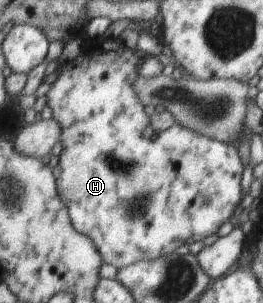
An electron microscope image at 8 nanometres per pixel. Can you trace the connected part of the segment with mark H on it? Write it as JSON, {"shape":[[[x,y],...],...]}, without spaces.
{"shape":[[[116,37],[90,39],[90,43],[81,44],[80,53],[76,59],[68,61],[61,67],[62,73],[46,95],[48,97],[47,105],[52,110],[52,118],[63,129],[61,141],[64,149],[59,156],[58,165],[53,169],[59,197],[66,205],[72,226],[76,231],[86,235],[95,244],[104,264],[112,265],[118,269],[130,266],[139,260],[156,261],[165,254],[172,254],[184,244],[190,246],[197,241],[203,241],[210,235],[214,235],[225,222],[235,220],[238,217],[240,203],[242,203],[244,197],[241,182],[245,167],[236,145],[220,142],[197,133],[179,122],[166,130],[156,131],[154,129],[145,113],[144,105],[141,104],[132,88],[132,83],[138,76],[137,65],[139,60],[134,52]]]}

